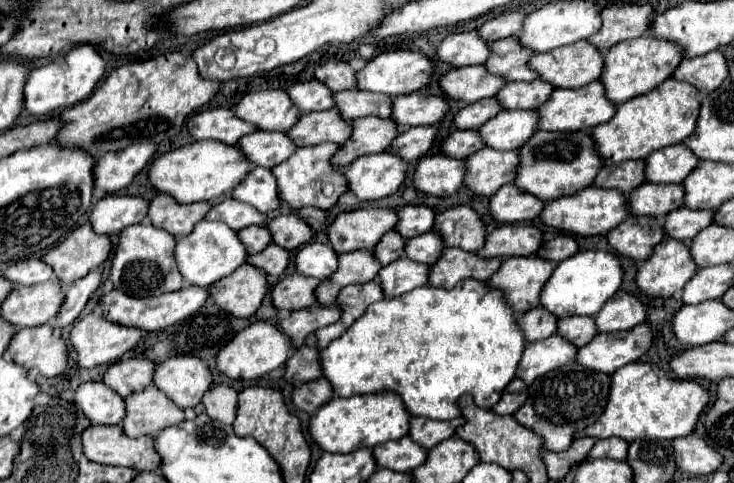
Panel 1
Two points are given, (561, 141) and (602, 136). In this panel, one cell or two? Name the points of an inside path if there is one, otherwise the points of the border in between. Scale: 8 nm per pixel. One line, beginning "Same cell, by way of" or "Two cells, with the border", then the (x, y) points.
Two cells, with the border (590, 132), (591, 138), (593, 138), (593, 142), (595, 143), (595, 150), (597, 151), (597, 154), (599, 154), (601, 160), (603, 160), (604, 163)

